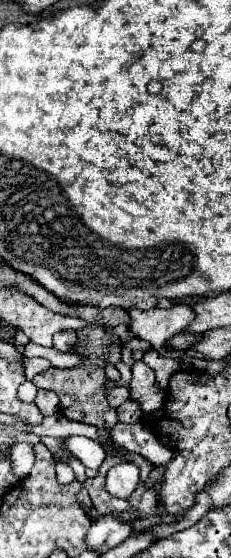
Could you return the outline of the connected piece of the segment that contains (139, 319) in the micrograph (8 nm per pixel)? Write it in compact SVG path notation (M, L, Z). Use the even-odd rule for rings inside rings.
M174 303L170 309L130 309L132 325L130 333L148 341L158 353L164 353L164 345L196 319L196 313L186 303Z

